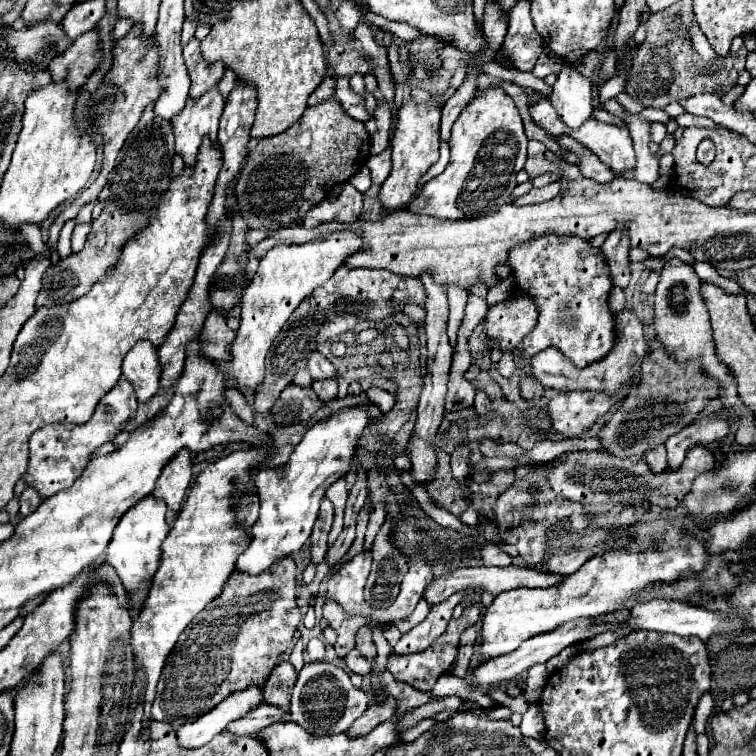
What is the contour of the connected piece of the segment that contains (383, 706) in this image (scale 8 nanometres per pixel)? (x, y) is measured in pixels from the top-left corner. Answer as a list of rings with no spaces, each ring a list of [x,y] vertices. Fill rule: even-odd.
[[[388,697],[382,703],[372,703],[368,707],[368,711],[362,715],[362,719],[358,719],[354,723],[354,727],[350,727],[348,735],[364,735],[364,733],[370,733],[378,723],[386,721],[388,717],[392,719],[392,715],[396,715],[396,709],[398,709],[398,701],[394,697]]]

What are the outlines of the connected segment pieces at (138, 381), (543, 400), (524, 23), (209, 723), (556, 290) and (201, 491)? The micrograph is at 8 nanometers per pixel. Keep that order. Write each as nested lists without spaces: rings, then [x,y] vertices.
[[[146,341],[134,345],[124,357],[122,375],[134,385],[140,403],[156,395],[162,375],[162,367],[158,367],[158,347]]]
[[[528,365],[522,369],[522,397],[528,401],[534,401],[536,407],[548,409],[548,415],[552,419],[552,427],[564,437],[582,437],[590,431],[590,427],[618,401],[624,399],[624,395],[606,395],[606,393],[580,393],[580,391],[568,391],[568,393],[558,393],[558,391],[548,391],[538,385],[538,381],[530,375]]]
[[[518,1],[510,11],[508,33],[500,55],[520,71],[530,71],[542,53],[542,37],[536,33],[530,17],[530,1]]]
[[[246,687],[242,691],[230,693],[222,703],[218,703],[212,711],[204,713],[196,721],[190,721],[178,729],[178,741],[182,747],[196,749],[208,743],[214,735],[222,733],[226,725],[242,715],[248,715],[254,707],[264,701],[260,687]]]
[[[544,235],[532,239],[530,243],[514,247],[510,251],[510,267],[516,277],[516,291],[528,291],[540,311],[536,329],[518,345],[520,351],[524,349],[526,359],[546,347],[558,347],[576,367],[586,367],[602,359],[610,351],[610,347],[614,345],[614,315],[610,313],[606,299],[612,289],[612,281],[600,249],[590,247],[588,241],[578,237]]]
[[[248,449],[248,451],[236,451],[230,453],[228,457],[222,457],[214,463],[210,463],[194,481],[188,499],[184,501],[178,519],[172,527],[172,531],[168,533],[166,541],[162,543],[162,561],[160,567],[154,575],[152,587],[148,591],[146,603],[142,605],[142,609],[138,611],[138,615],[134,615],[132,619],[132,633],[130,633],[130,645],[134,649],[134,687],[132,687],[132,703],[130,703],[130,713],[136,711],[138,707],[138,697],[144,691],[144,707],[152,707],[152,701],[156,697],[156,683],[160,679],[162,667],[166,663],[166,657],[170,655],[170,651],[174,649],[180,633],[186,629],[186,625],[222,591],[222,585],[226,583],[226,579],[230,577],[230,573],[234,571],[234,563],[240,557],[240,553],[248,547],[248,531],[238,531],[238,523],[230,511],[230,495],[234,495],[236,491],[248,491],[248,493],[256,493],[256,485],[250,479],[250,471],[260,467],[260,461],[266,457],[266,451],[262,449]]]

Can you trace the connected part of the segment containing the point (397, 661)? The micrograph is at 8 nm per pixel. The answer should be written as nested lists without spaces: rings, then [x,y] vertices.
[[[476,603],[470,605],[470,607],[466,607],[460,619],[450,619],[448,629],[434,641],[434,645],[430,645],[426,651],[416,653],[416,655],[398,655],[398,653],[390,653],[390,655],[388,655],[388,661],[386,661],[386,669],[394,675],[394,679],[406,681],[406,683],[414,685],[414,687],[420,689],[420,691],[432,689],[432,685],[436,683],[436,679],[438,679],[440,675],[444,675],[444,673],[452,667],[452,663],[454,663],[460,633],[462,633],[466,627],[474,625],[474,623],[480,619],[480,613],[482,613],[482,611],[480,611],[480,605],[476,605]]]

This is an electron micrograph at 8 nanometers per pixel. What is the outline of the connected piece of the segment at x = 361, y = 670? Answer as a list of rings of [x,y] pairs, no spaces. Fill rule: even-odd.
[[[352,649],[346,657],[342,657],[342,661],[344,661],[344,665],[346,665],[350,671],[354,671],[354,673],[358,673],[358,675],[366,675],[366,673],[370,671],[368,661],[360,655],[358,649]]]

